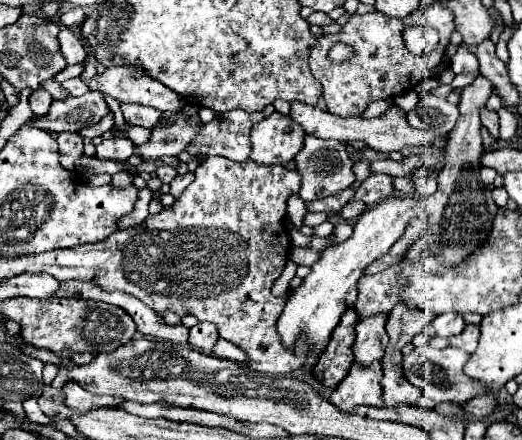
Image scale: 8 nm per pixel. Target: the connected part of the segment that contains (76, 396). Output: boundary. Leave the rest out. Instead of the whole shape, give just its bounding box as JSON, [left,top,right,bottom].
[63,381,121,411]

